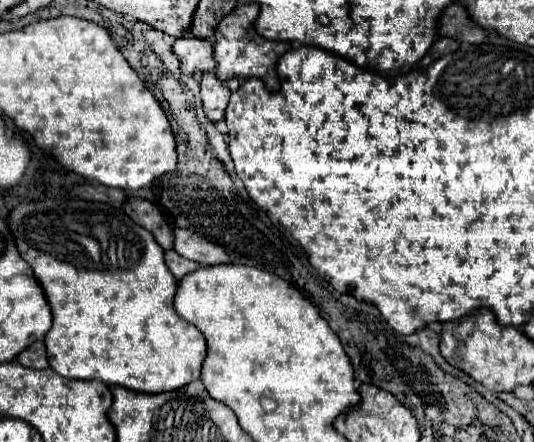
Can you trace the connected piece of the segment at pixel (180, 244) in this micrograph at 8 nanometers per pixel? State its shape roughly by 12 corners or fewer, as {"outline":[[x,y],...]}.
{"outline":[[176,228],[174,250],[202,266],[228,264],[222,246]]}

